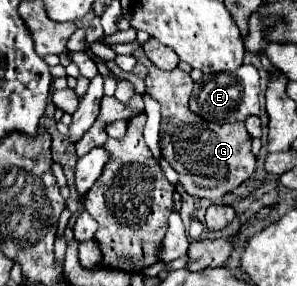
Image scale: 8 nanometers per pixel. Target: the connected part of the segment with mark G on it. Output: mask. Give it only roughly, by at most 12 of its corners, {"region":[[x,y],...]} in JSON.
{"region":[[148,67],[160,147],[192,197],[216,201],[256,169],[244,123],[188,109],[186,71]]}

